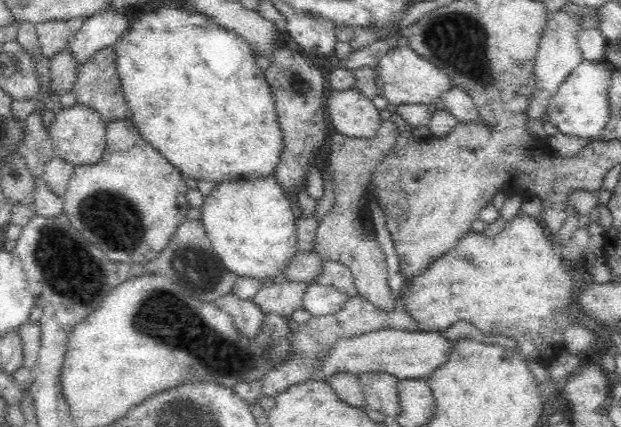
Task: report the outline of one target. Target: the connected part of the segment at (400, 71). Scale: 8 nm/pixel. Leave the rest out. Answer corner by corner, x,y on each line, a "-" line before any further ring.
410,46
393,50
387,56
383,56
383,60
377,66
376,74
379,78
381,94
388,100
391,109
411,104
432,105
439,100
443,92
447,92
447,88
454,85
447,73
443,73
437,66
418,56

